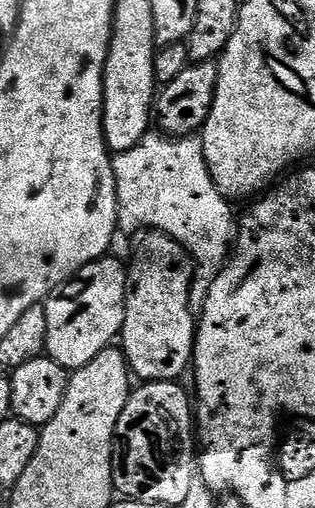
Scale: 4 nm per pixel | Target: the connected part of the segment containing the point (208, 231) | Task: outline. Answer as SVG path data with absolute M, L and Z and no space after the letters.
M150 135L131 151L123 151L113 157L113 170L117 184L117 204L129 221L142 225L142 230L162 233L175 239L193 259L193 292L189 294L189 308L200 311L205 306L205 294L211 291L211 283L225 268L235 241L235 213L230 202L215 187L211 171L207 167L200 136L172 138L168 135Z

